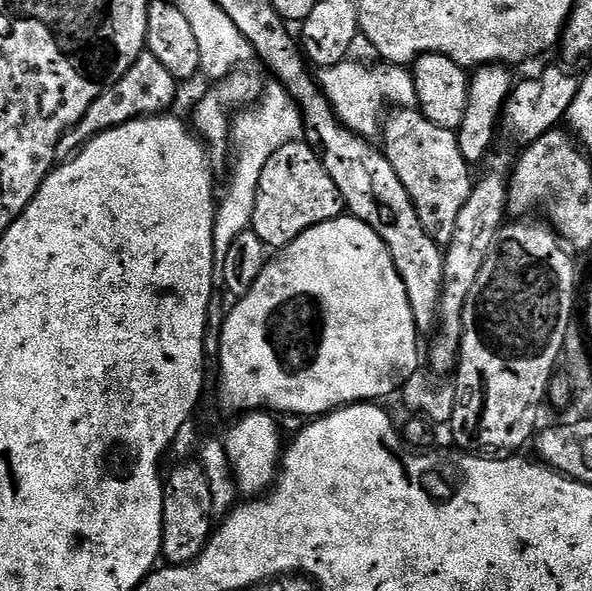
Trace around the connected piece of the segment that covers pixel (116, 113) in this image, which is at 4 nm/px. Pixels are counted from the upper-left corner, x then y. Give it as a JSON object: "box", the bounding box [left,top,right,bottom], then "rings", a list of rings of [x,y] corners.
{"box":[56,50,178,163],"rings":[[[145,50],[138,57],[138,61],[130,65],[126,77],[122,77],[117,83],[106,88],[98,97],[98,101],[94,101],[94,105],[86,109],[86,117],[82,117],[82,121],[78,121],[78,125],[71,127],[62,137],[62,141],[58,141],[56,163],[67,163],[89,141],[104,131],[120,127],[135,119],[167,112],[171,108],[168,106],[176,99],[176,87],[178,87],[178,80],[162,65],[162,61],[158,61],[158,57],[154,57],[154,53]]]}

